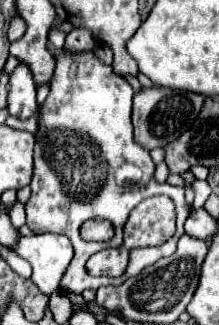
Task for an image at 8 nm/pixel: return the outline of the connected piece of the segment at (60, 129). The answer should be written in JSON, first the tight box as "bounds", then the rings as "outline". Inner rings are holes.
{"bounds":[26,49,190,293],"outline":[[[52,49],[56,57],[56,71],[50,81],[50,95],[40,105],[38,131],[34,145],[34,177],[32,195],[26,203],[26,225],[32,233],[58,233],[72,241],[74,257],[60,279],[60,289],[70,293],[82,293],[86,289],[98,289],[102,285],[120,285],[126,279],[138,275],[144,267],[168,257],[176,251],[178,239],[184,235],[184,221],[190,215],[190,207],[184,201],[184,189],[158,183],[154,179],[154,161],[150,151],[134,141],[132,131],[132,87],[124,77],[118,77],[112,67],[104,65],[94,53],[64,55],[64,49]],[[152,195],[168,195],[176,203],[178,231],[160,247],[140,247],[130,251],[130,263],[122,277],[90,277],[86,273],[86,261],[108,247],[122,245],[122,229],[130,211]],[[88,219],[106,219],[114,225],[114,237],[104,243],[84,241],[80,237],[80,225]]]}

